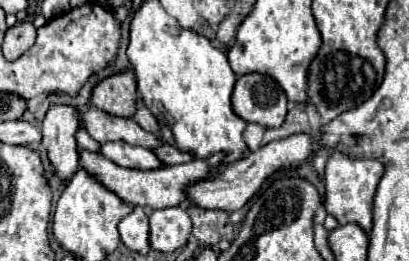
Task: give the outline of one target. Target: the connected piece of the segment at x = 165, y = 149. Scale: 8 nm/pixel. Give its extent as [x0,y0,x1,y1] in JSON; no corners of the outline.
[154,144,190,166]

